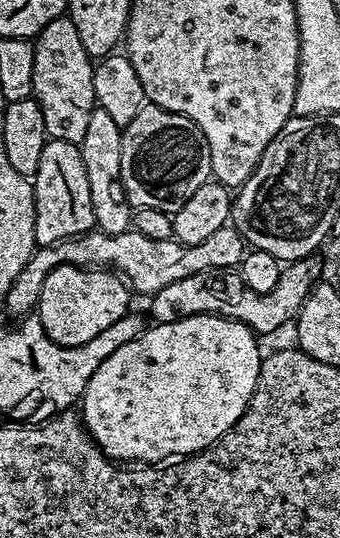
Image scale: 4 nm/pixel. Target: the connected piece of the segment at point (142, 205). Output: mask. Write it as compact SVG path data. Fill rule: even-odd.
M148 103L123 129L121 179L135 209L156 209L173 215L210 177L211 156L205 135L185 115Z

